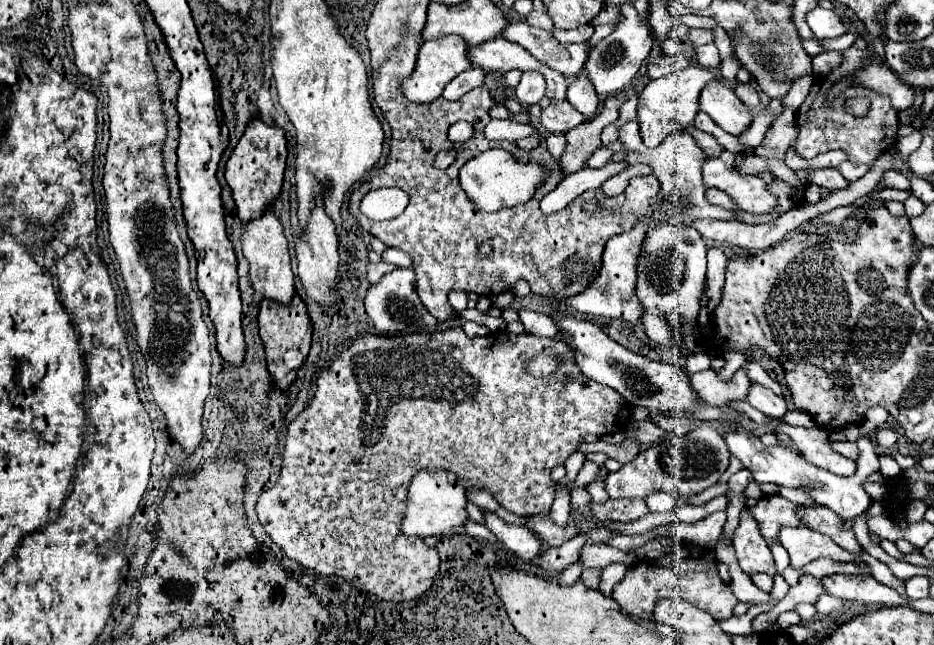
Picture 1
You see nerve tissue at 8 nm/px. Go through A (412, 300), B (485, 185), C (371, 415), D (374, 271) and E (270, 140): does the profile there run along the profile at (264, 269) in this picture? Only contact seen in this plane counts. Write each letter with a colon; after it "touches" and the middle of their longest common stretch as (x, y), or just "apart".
A: apart
B: apart
C: apart
D: apart
E: touches (258, 217)

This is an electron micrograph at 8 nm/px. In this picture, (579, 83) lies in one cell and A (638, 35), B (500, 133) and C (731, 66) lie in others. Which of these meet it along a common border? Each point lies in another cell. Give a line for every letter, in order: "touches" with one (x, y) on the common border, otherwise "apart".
A: touches (591, 81)
B: apart
C: apart

